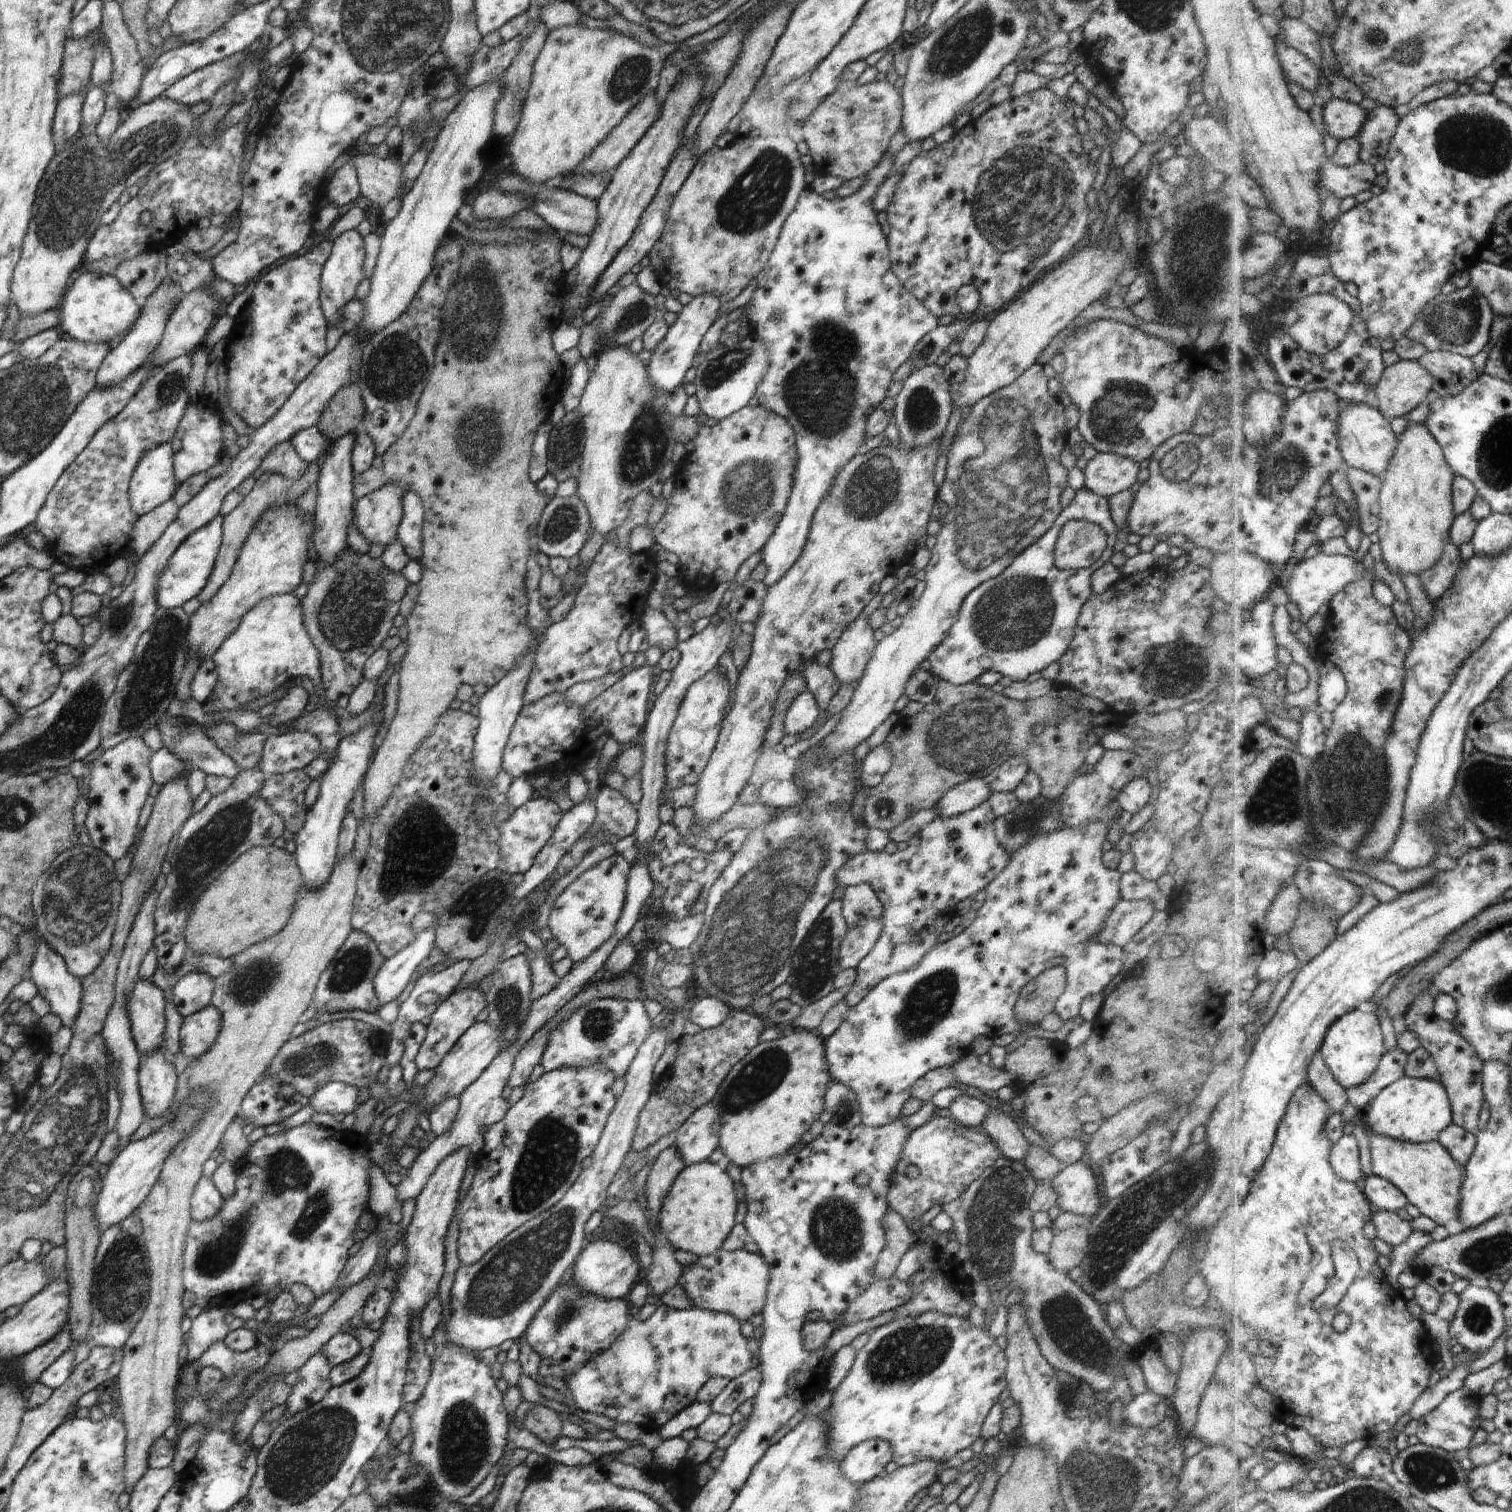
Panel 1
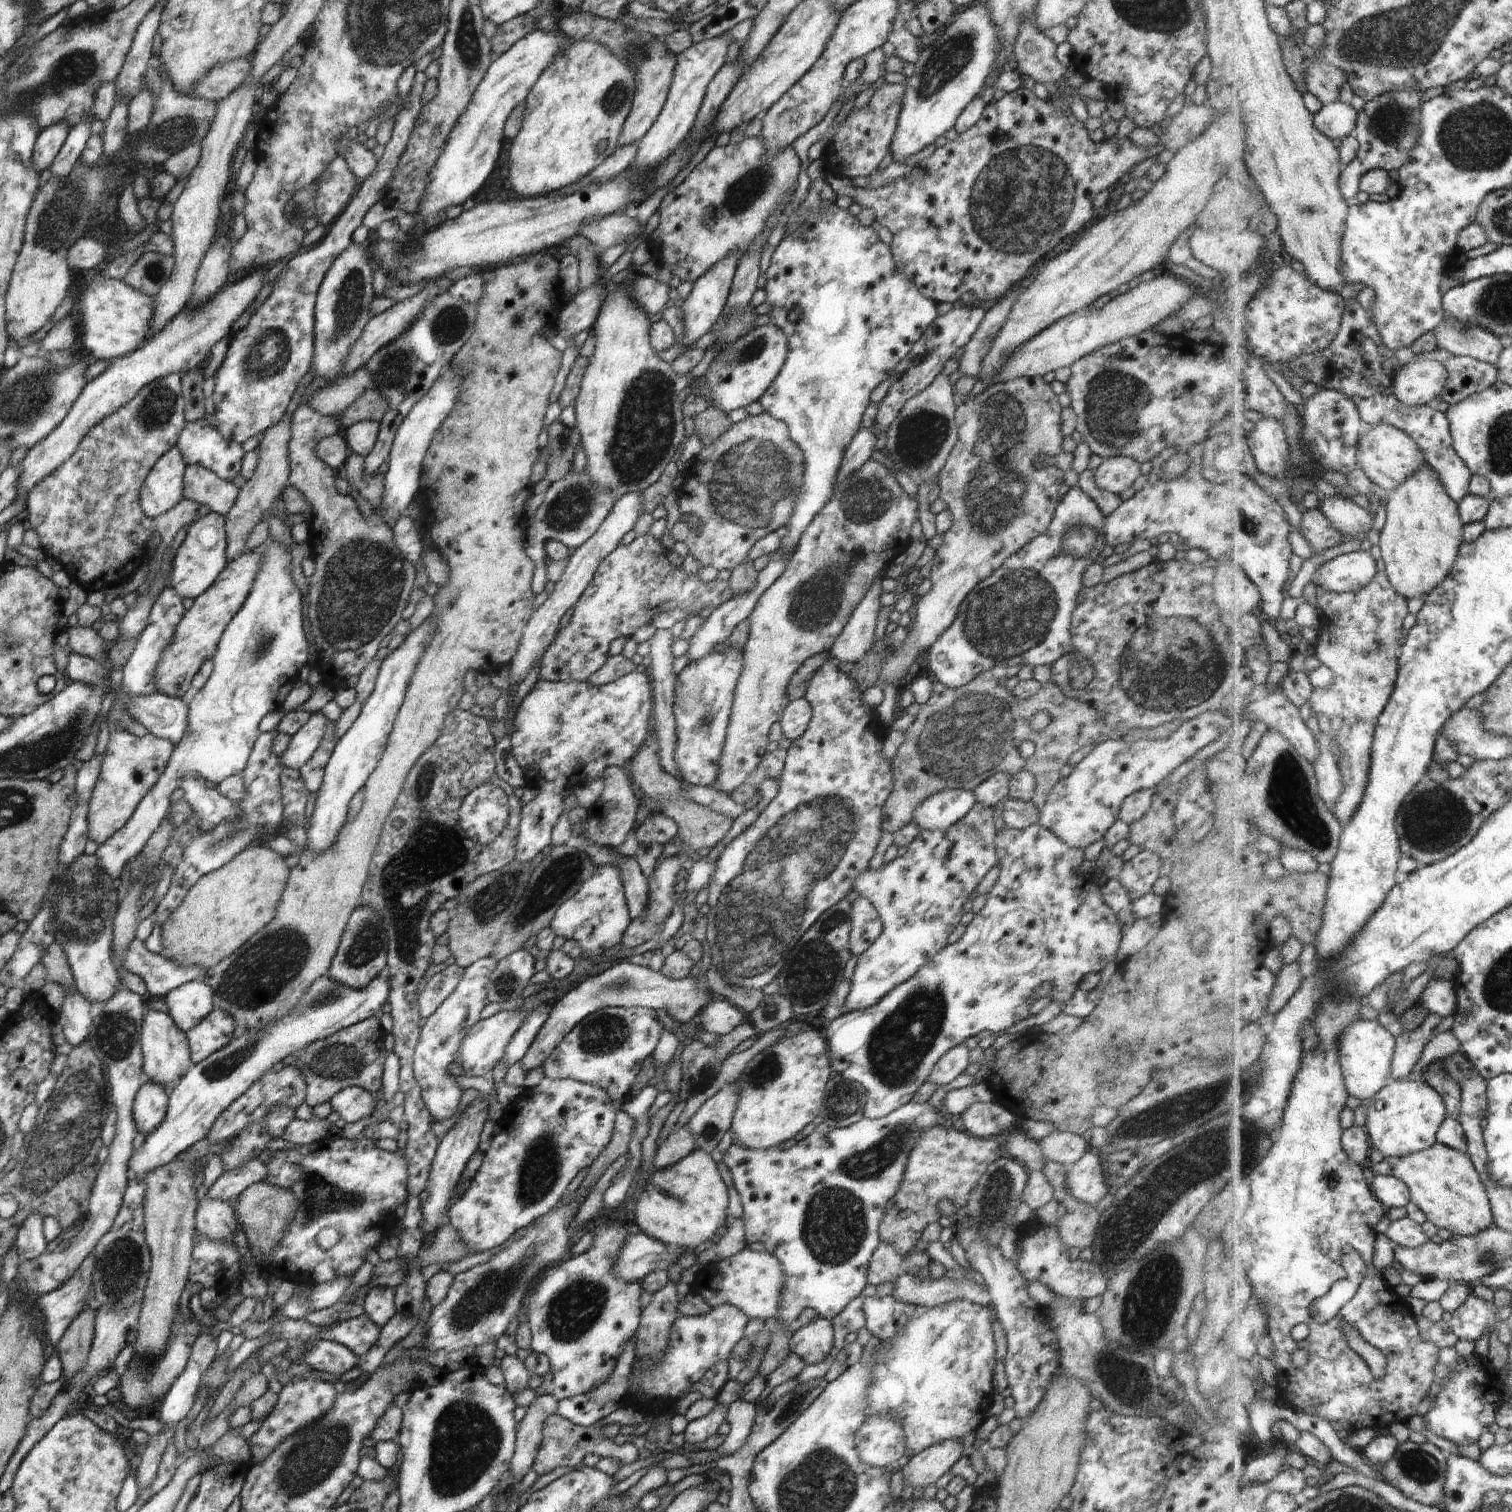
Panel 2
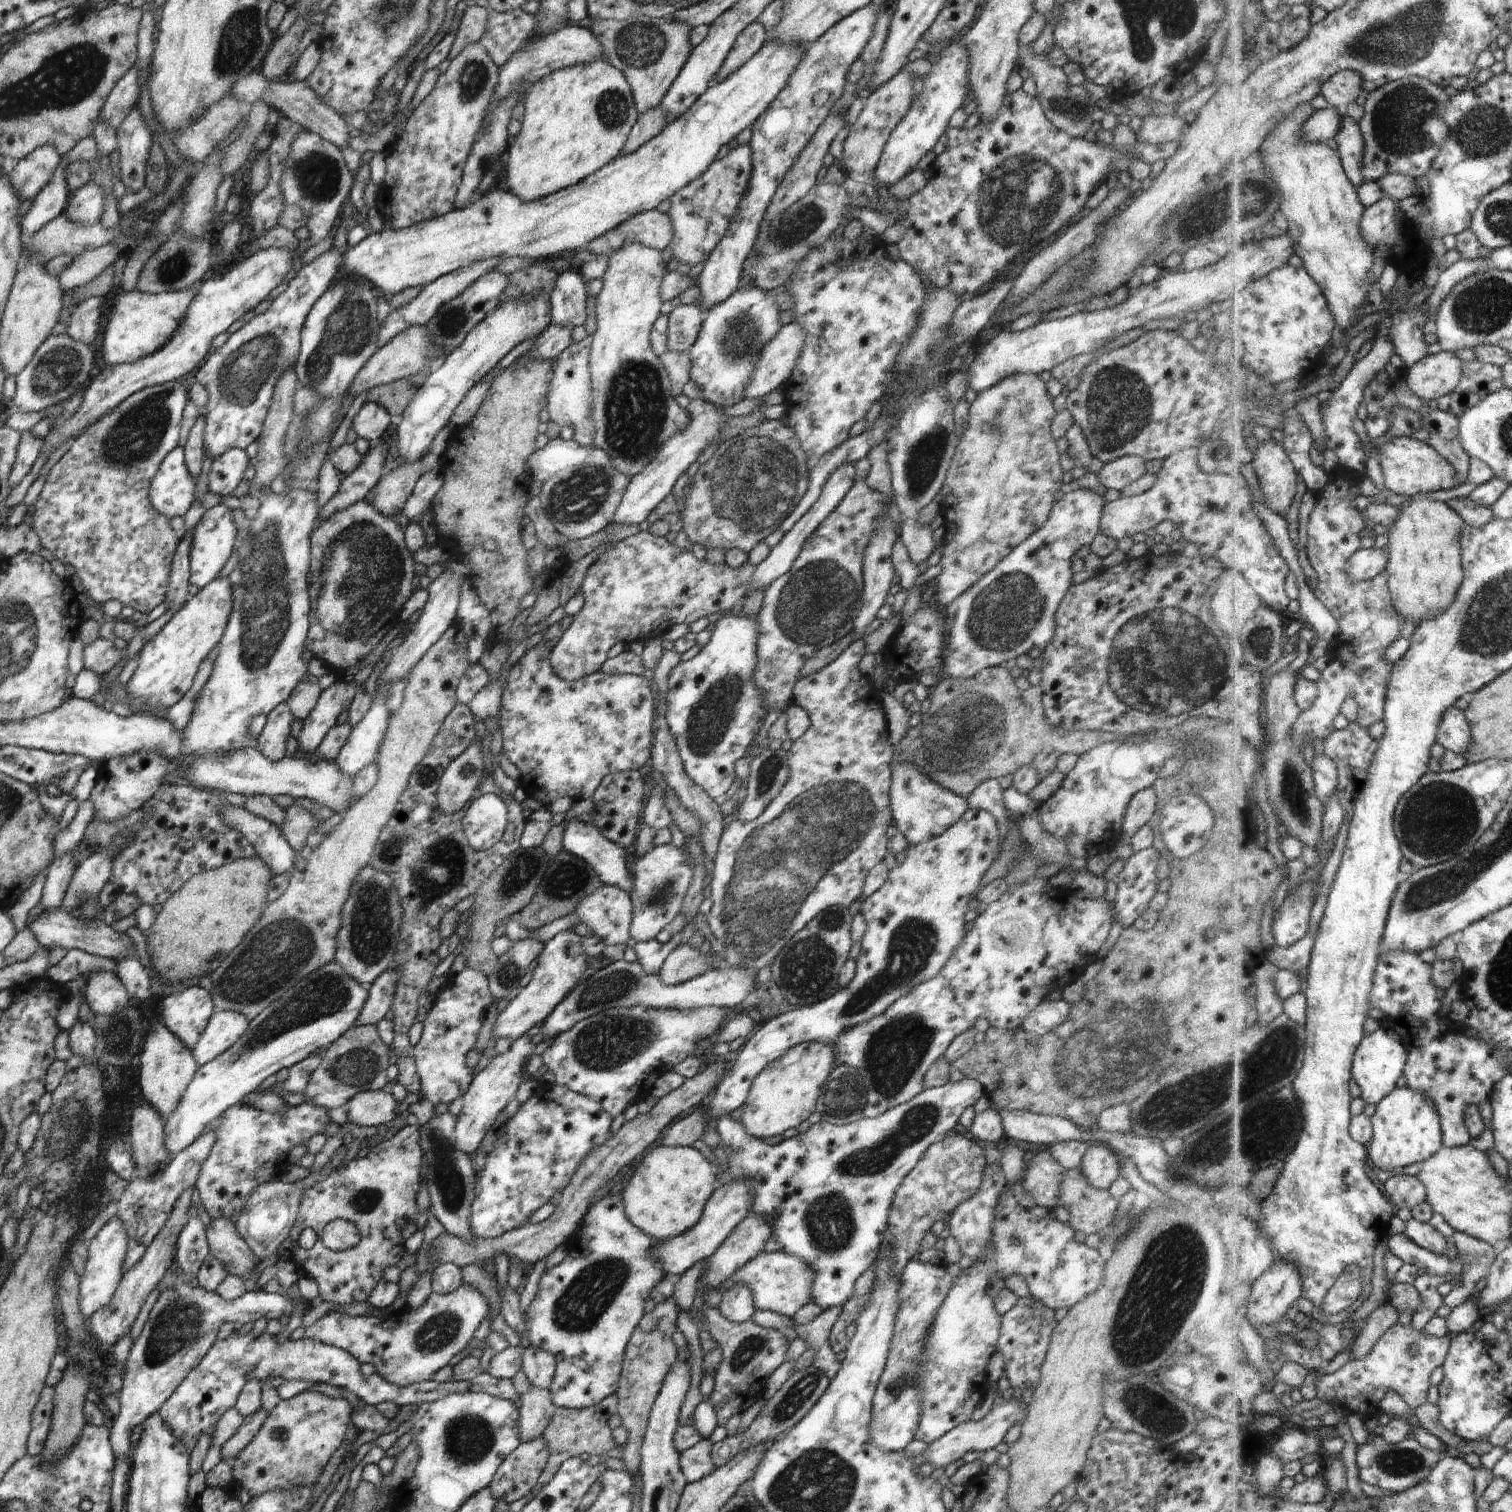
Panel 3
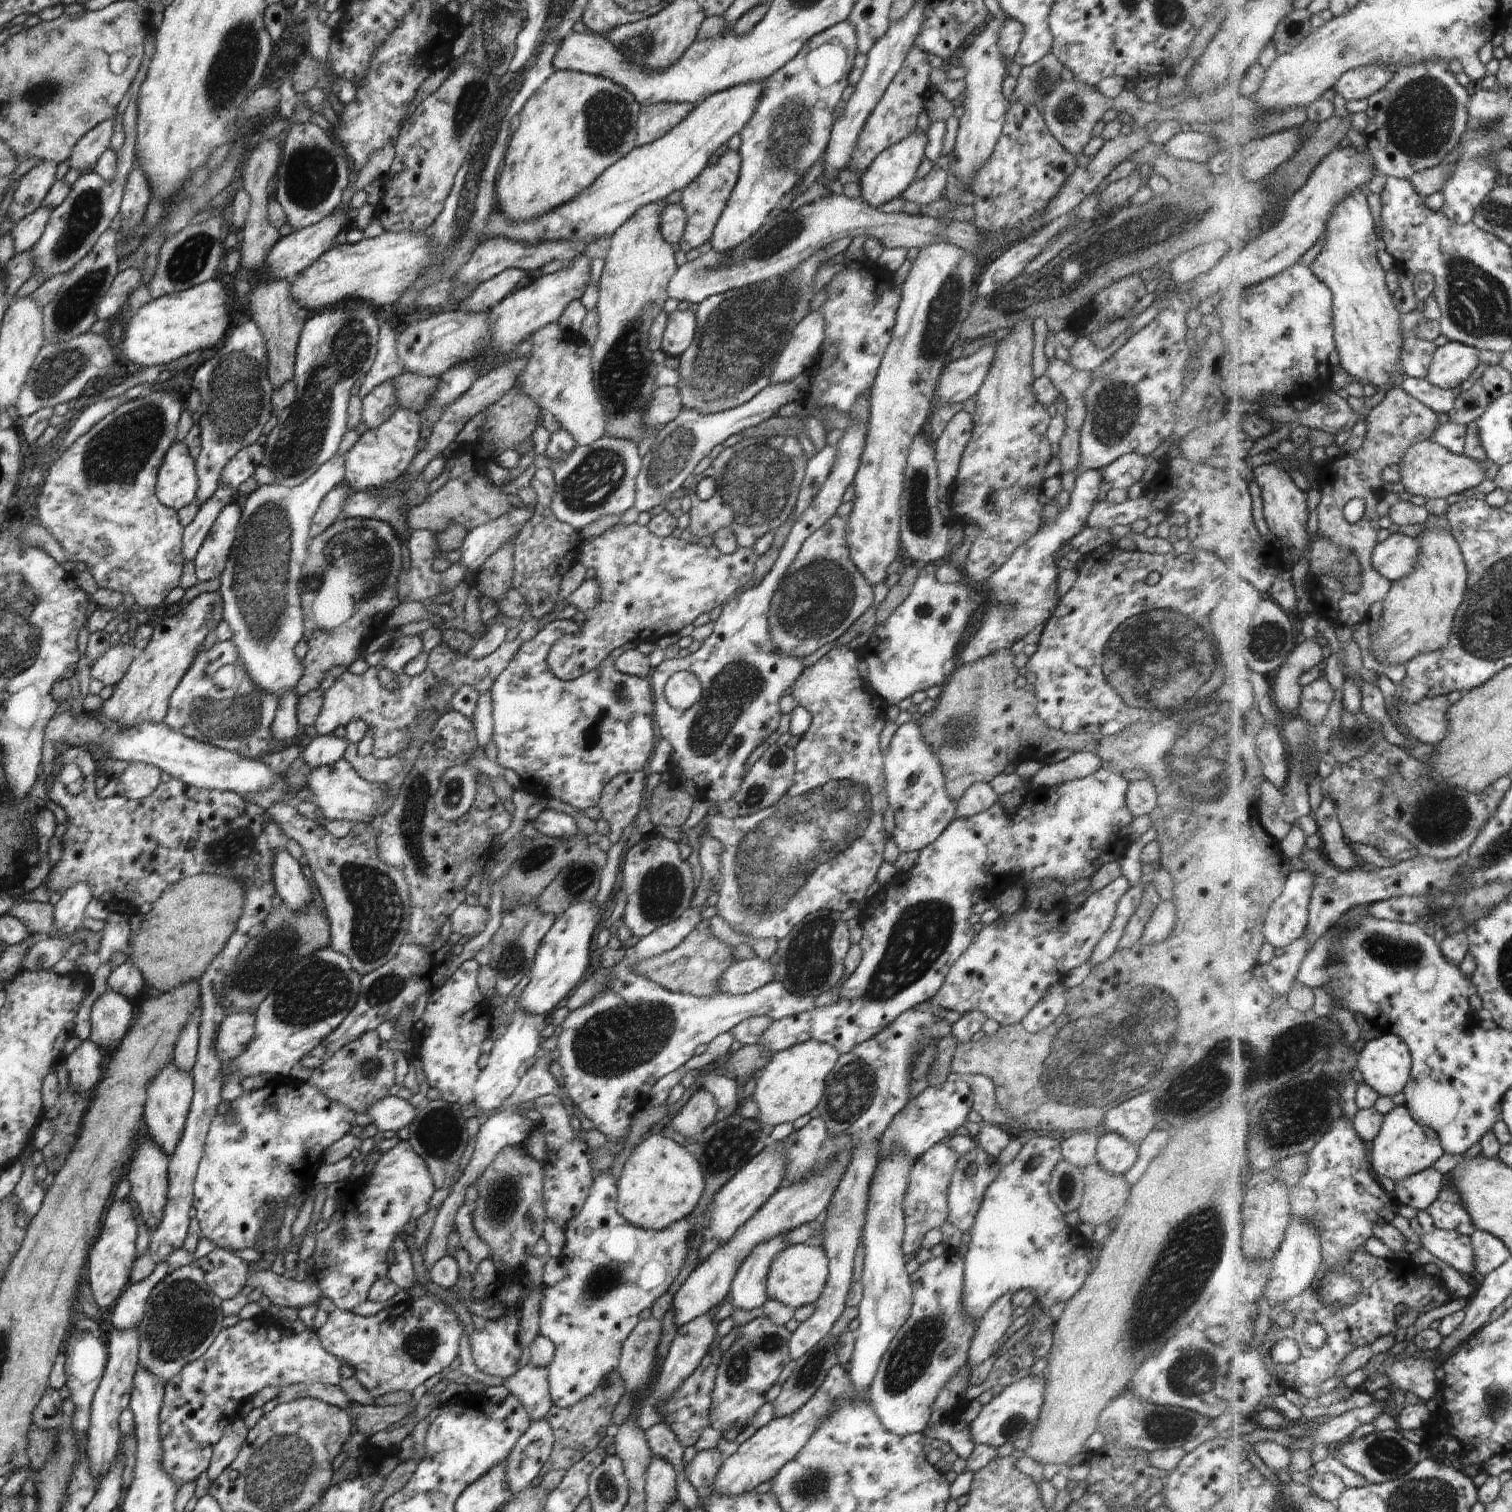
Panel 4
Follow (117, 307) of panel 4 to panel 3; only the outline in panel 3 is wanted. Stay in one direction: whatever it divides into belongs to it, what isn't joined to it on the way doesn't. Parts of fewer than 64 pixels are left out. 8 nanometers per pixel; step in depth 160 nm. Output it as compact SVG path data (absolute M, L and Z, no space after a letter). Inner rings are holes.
M90 297L78 303L67 319L67 334L75 341L92 344L100 332L100 316L105 312L108 298Z

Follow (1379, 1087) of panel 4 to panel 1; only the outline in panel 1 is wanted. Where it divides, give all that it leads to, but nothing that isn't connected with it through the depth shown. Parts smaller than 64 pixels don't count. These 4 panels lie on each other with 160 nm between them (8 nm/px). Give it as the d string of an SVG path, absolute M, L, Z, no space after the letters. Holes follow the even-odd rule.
M1356 1009L1342 1017L1332 1026L1321 1051L1326 1062L1335 1072L1336 1078L1347 1088L1354 1089L1366 1085L1375 1076L1383 1058L1387 1056L1384 1046L1384 1030L1377 1013Z

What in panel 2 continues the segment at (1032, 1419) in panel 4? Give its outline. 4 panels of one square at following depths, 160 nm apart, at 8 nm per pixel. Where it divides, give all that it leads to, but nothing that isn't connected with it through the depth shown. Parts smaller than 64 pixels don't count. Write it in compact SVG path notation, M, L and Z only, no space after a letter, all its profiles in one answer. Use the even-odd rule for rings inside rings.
M944 1440L936 1446L926 1448L924 1452L916 1454L902 1468L903 1480L906 1486L913 1490L927 1488L936 1484L938 1479L949 1473L952 1466L963 1456L962 1442L958 1440Z

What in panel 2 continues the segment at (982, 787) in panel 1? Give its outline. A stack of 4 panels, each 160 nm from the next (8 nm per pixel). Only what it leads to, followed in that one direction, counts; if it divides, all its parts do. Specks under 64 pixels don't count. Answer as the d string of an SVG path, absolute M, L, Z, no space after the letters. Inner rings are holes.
M944 790L922 800L911 822L921 830L946 830L964 818L976 804L972 790Z

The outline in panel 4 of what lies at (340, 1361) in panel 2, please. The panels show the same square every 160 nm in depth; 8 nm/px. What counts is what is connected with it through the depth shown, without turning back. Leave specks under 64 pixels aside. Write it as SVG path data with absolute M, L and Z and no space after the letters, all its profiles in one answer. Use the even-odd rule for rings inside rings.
M242 1319L231 1327L223 1328L210 1348L196 1360L185 1364L176 1376L164 1385L163 1403L159 1412L159 1433L161 1440L161 1462L178 1490L186 1482L192 1482L209 1467L215 1444L220 1440L226 1427L238 1420L239 1407L246 1398L252 1397L258 1390L272 1386L285 1386L302 1383L322 1383L336 1386L340 1382L342 1363L326 1352L320 1344L315 1330L304 1330L288 1334L274 1326L260 1326L258 1320Z

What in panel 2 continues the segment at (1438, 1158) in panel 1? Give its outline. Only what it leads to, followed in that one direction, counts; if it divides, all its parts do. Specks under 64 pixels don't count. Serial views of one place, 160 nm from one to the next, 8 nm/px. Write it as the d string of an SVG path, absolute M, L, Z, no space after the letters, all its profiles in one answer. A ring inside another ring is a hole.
M1437 1143L1423 1152L1392 1156L1389 1161L1392 1166L1390 1175L1408 1184L1412 1201L1418 1204L1426 1212L1428 1220L1439 1228L1447 1229L1457 1236L1472 1236L1496 1225L1491 1196L1469 1153Z

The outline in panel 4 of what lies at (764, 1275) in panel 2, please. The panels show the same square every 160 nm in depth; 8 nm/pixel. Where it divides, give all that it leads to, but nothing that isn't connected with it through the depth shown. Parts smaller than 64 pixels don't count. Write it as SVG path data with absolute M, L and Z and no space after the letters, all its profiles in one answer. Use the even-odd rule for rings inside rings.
M808 1242L790 1245L772 1261L767 1278L767 1296L795 1310L814 1304L825 1289L828 1275L829 1258L822 1247Z

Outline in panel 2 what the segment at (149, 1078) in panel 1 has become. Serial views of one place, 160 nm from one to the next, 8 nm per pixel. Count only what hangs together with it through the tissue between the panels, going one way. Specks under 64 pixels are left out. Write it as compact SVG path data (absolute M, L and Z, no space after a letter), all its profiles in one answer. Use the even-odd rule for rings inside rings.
M148 1079L146 1084L140 1086L133 1104L136 1129L145 1136L152 1134L164 1121L168 1104L168 1090Z

